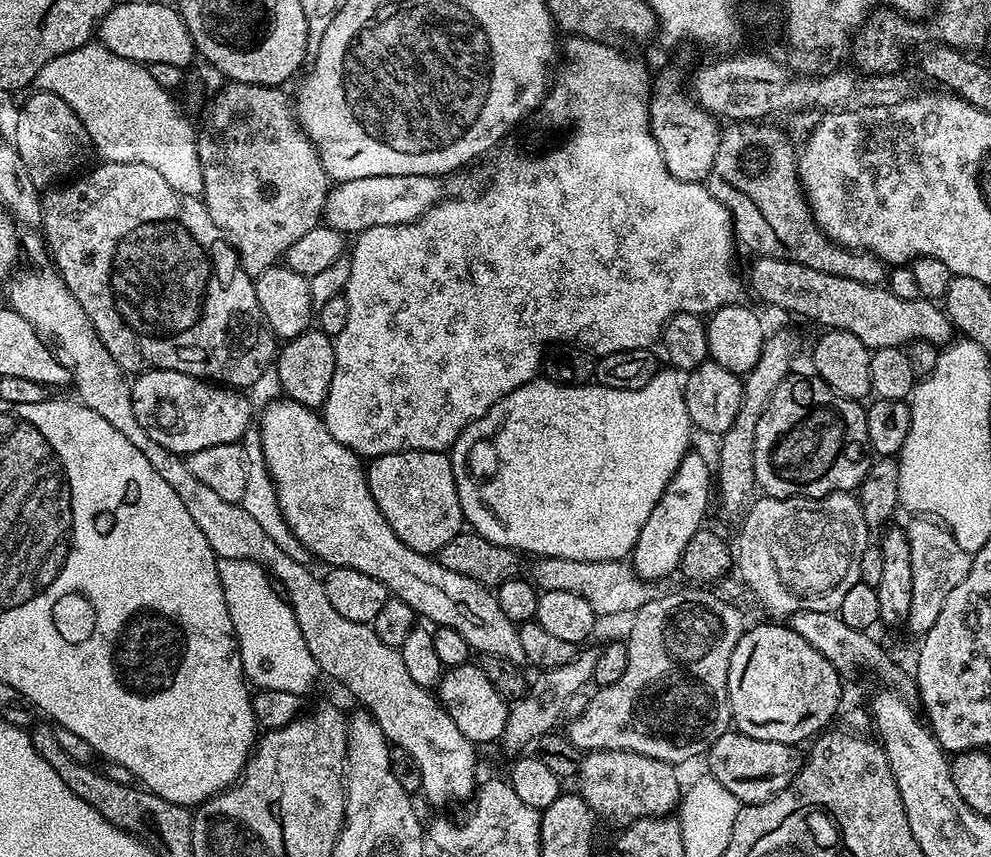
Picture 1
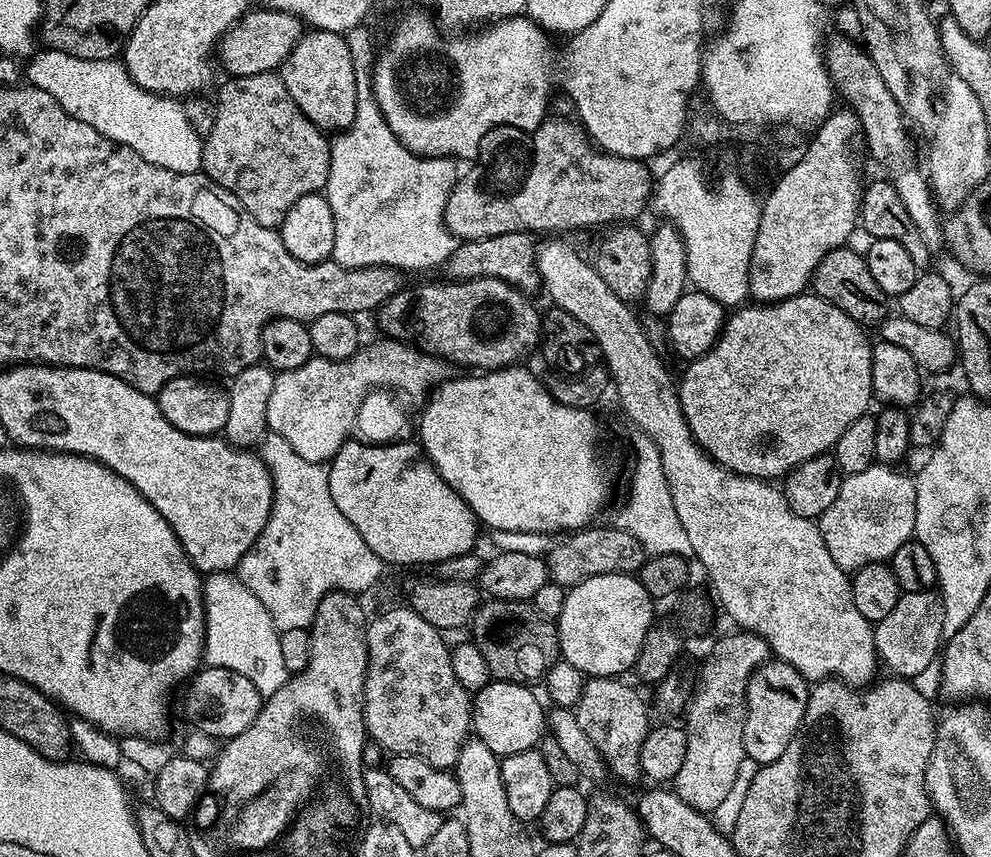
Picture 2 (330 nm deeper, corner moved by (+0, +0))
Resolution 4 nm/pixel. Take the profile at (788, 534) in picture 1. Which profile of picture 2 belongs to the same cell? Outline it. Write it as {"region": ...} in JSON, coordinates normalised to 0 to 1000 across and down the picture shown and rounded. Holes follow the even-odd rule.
{"region":[[[882,539],[870,553],[852,555],[846,581],[827,603],[827,622],[838,642],[838,651],[857,670],[875,658],[899,655],[910,632],[921,629],[924,615],[924,562],[907,545]]]}

